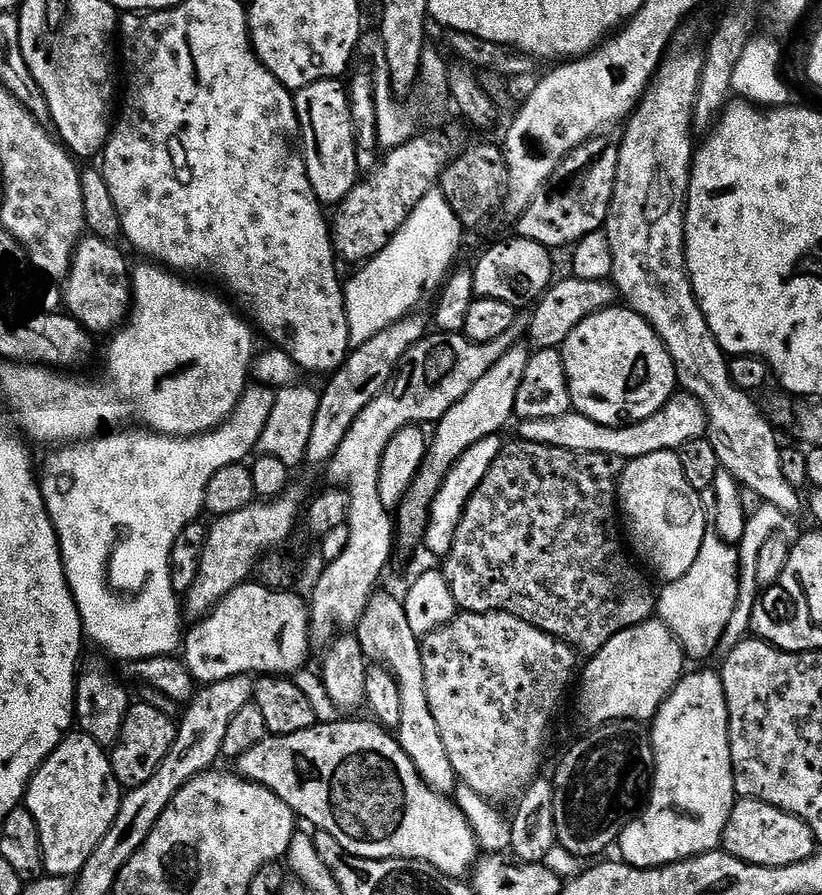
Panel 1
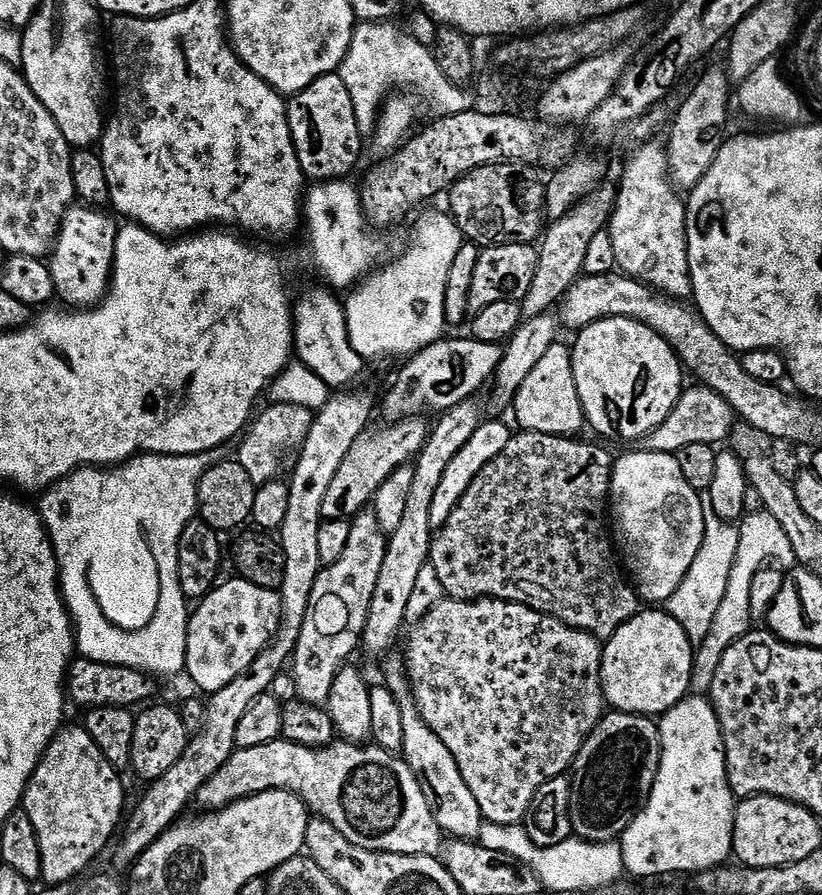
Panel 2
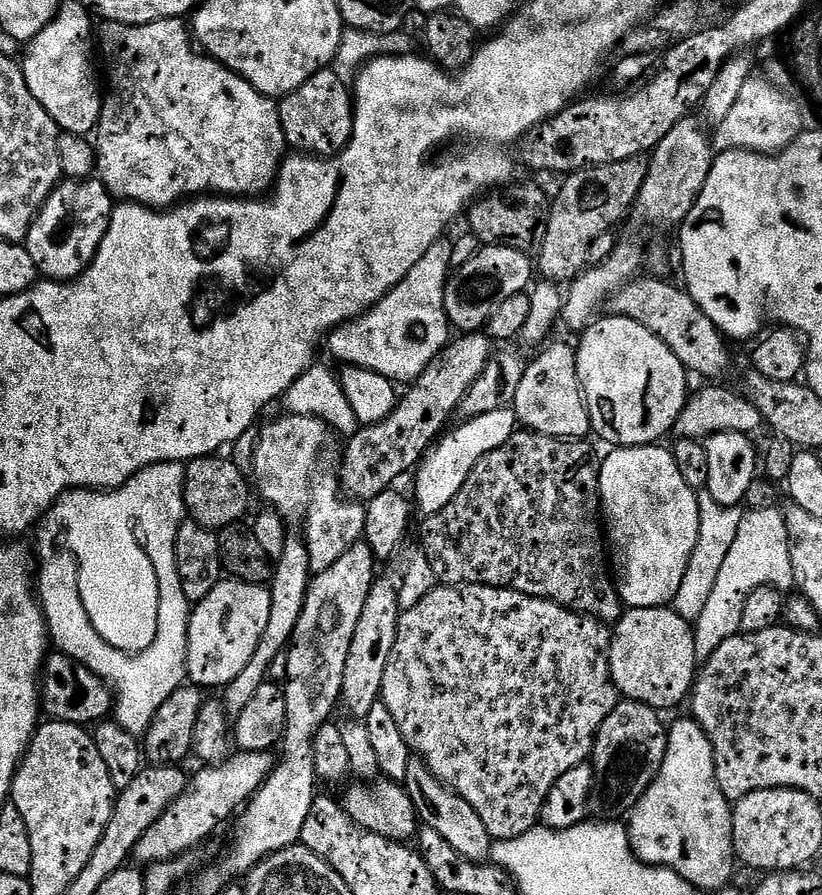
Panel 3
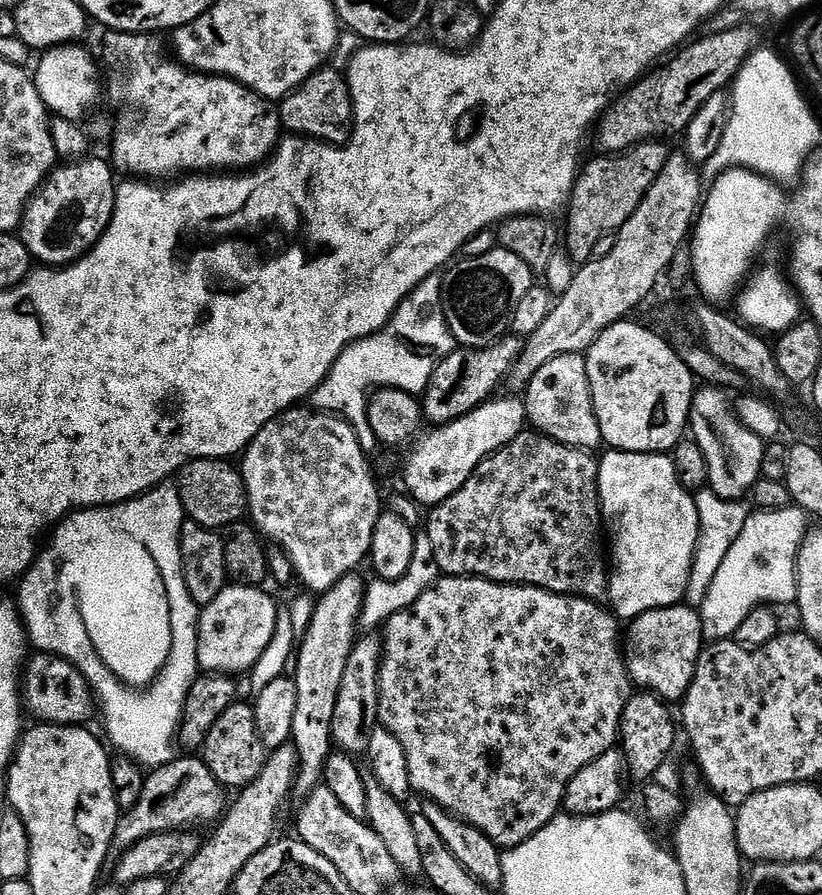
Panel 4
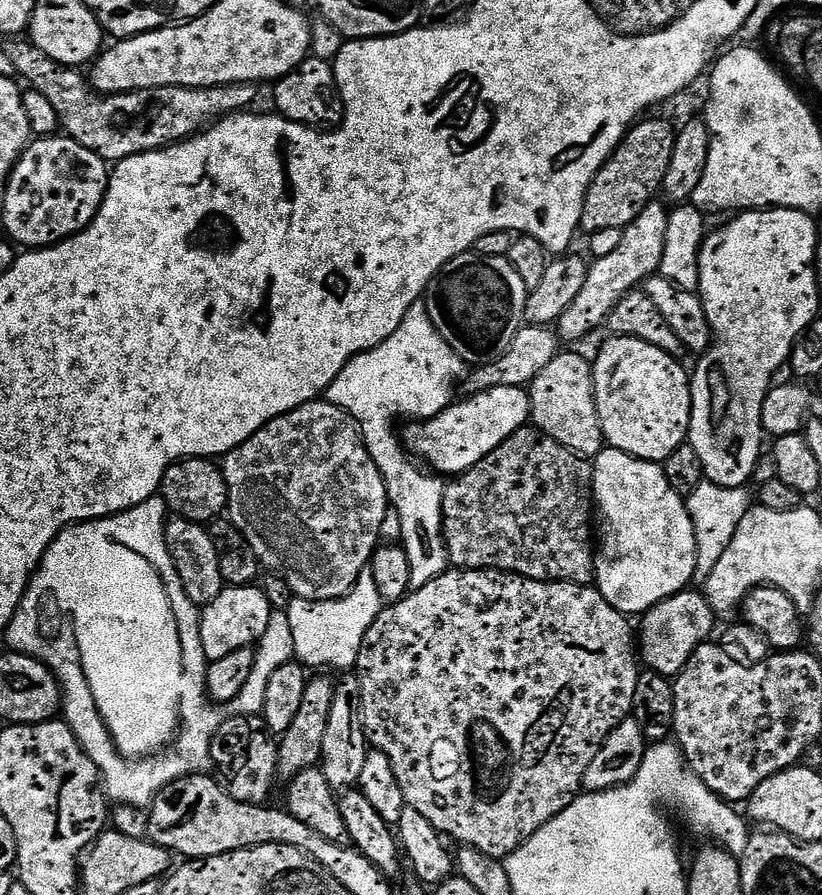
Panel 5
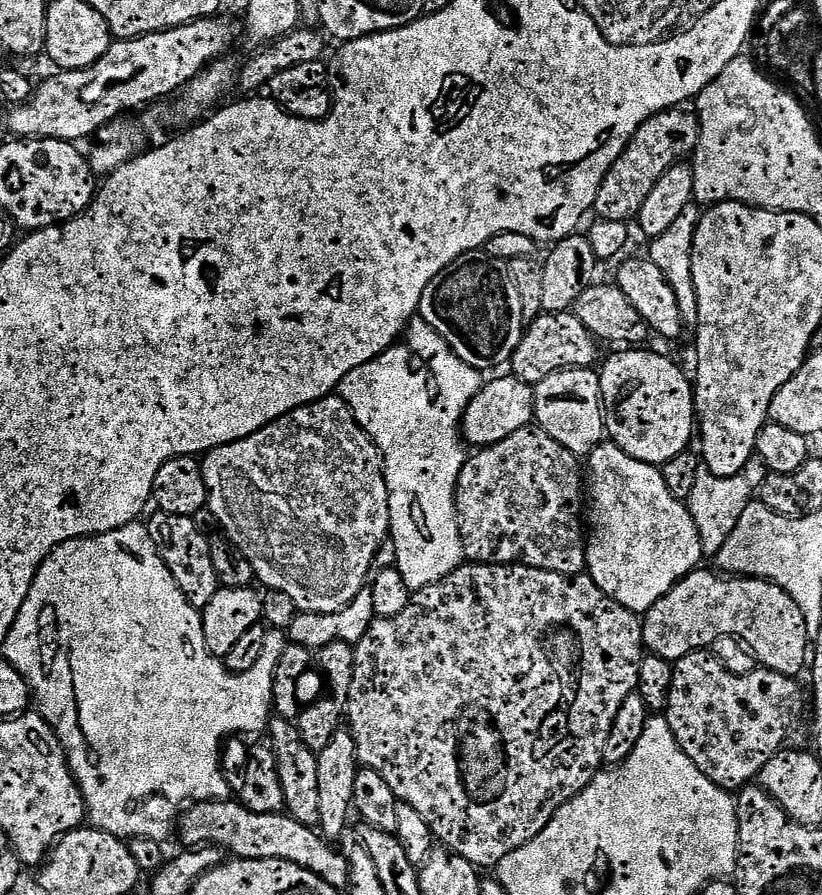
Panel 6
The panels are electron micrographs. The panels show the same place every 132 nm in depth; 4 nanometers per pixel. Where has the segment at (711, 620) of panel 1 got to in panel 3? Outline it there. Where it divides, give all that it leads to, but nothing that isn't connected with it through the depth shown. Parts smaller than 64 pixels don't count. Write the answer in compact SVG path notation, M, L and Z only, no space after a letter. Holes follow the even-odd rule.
M707 490L697 491L700 507L700 529L698 542L694 546L694 554L690 554L690 566L686 566L686 575L682 578L682 586L678 586L678 594L672 599L670 607L682 619L694 622L702 614L702 609L714 591L714 582L718 582L718 573L726 562L726 554L730 554L730 546L734 546L734 537L738 535L738 526L745 514L743 507L727 508L718 502Z

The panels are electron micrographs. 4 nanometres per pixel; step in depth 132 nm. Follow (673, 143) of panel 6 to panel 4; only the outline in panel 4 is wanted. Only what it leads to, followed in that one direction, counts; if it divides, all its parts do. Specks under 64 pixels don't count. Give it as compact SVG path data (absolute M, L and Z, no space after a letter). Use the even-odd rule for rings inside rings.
M646 140L642 144L632 145L626 154L608 154L600 158L604 160L592 160L585 168L583 165L579 169L576 185L566 205L568 225L564 232L562 228L562 244L568 247L570 259L579 262L591 260L598 238L619 232L630 214L638 210L640 199L658 178L669 158L670 149L664 144L667 143Z

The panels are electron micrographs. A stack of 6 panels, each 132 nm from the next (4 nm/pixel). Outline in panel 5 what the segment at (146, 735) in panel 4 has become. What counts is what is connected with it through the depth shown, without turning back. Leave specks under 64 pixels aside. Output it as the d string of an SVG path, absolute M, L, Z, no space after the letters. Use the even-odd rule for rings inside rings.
M53 603L51 607L40 612L38 630L36 630L36 652L30 654L30 650L26 650L23 655L42 661L55 673L61 687L61 709L64 722L76 736L90 760L98 766L105 796L109 801L116 804L134 805L142 810L151 807L157 794L176 780L186 776L205 775L213 769L213 734L228 717L225 709L216 704L206 707L201 712L200 719L194 712L188 713L187 711L181 715L180 727L174 740L176 758L151 756L133 762L121 755L116 747L115 737L108 729L108 724L101 718L100 708L97 706L89 680L86 678L77 642L77 631L74 630L74 620L68 608Z

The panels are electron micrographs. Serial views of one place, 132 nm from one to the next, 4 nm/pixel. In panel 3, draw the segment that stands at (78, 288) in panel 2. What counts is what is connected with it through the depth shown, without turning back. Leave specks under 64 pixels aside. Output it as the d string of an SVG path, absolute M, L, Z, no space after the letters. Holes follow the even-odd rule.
M89 178L86 180L65 179L52 195L48 197L44 207L36 215L36 221L32 223L32 228L28 232L26 247L30 258L34 258L36 271L41 277L52 282L72 282L76 277L83 274L96 256L96 251L100 248L102 238L107 234L108 227L112 221L112 209L114 207L114 197L99 179Z

